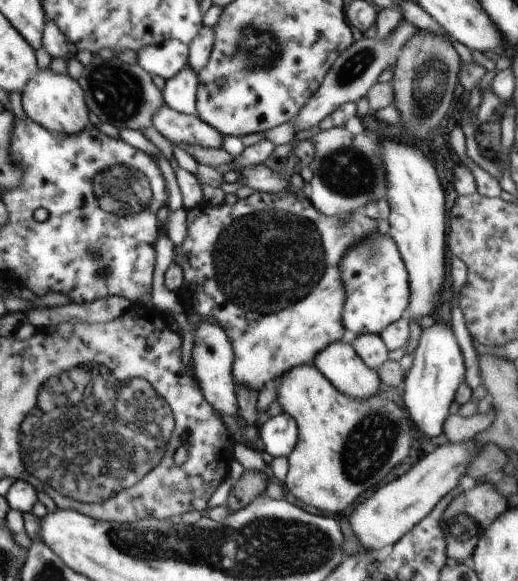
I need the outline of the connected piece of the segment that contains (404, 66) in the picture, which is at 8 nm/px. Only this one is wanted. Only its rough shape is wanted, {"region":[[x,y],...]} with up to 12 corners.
{"region":[[418,30],[393,71],[393,105],[425,139],[454,99],[460,55]]}

